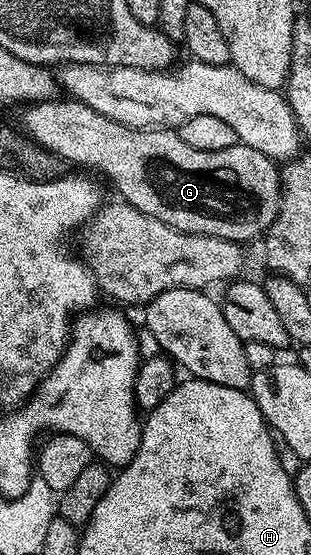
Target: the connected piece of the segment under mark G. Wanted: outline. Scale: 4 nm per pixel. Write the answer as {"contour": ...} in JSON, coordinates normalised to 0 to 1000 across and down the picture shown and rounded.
{"contour":[[[238,177],[190,178],[129,180],[84,189],[71,196],[71,236],[96,250],[109,252],[129,267],[145,267],[154,274],[167,274],[174,281],[186,281],[193,290],[215,294],[219,288],[228,295],[257,295],[267,303],[296,303],[299,308],[322,310],[395,351],[386,355],[405,366],[424,368],[441,378],[453,378],[453,386],[479,386],[492,393],[531,400],[547,411],[566,411],[585,418],[617,418],[637,425],[695,425],[698,429],[723,429],[759,436],[807,432],[817,425],[823,429],[842,427],[855,420],[859,409],[891,393],[904,350],[910,348],[910,337],[897,332],[900,305],[891,301],[887,290],[875,288],[868,281],[839,277],[839,270],[814,270],[801,261],[772,258],[736,263],[736,270],[621,270],[621,263],[582,256],[572,236],[540,234],[524,227],[508,231],[418,231],[389,220],[363,220],[363,213],[338,213],[338,205],[312,205],[312,198],[273,191],[257,180]]]}

